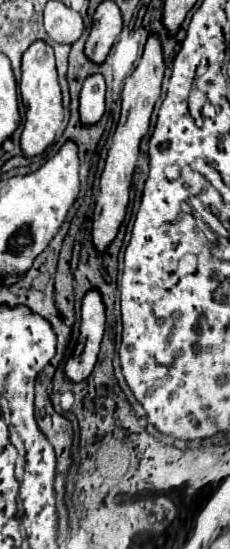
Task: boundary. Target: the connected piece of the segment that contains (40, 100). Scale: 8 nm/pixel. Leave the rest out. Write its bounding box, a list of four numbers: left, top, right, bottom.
[20,42,64,158]

